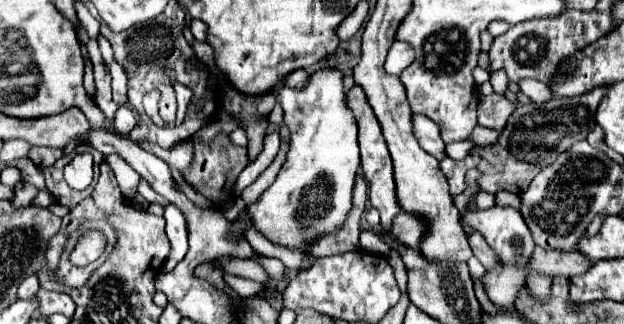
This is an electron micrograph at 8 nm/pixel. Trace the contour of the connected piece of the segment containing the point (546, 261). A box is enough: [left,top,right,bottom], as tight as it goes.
[531,247,591,279]

